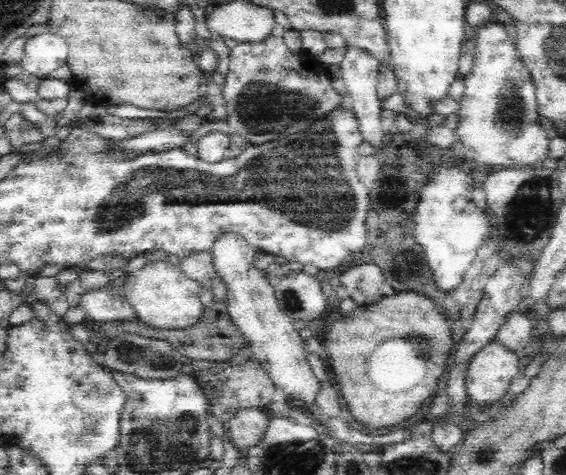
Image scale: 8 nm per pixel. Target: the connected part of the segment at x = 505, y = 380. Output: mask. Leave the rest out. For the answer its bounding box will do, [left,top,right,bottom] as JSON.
[466,341,526,406]

